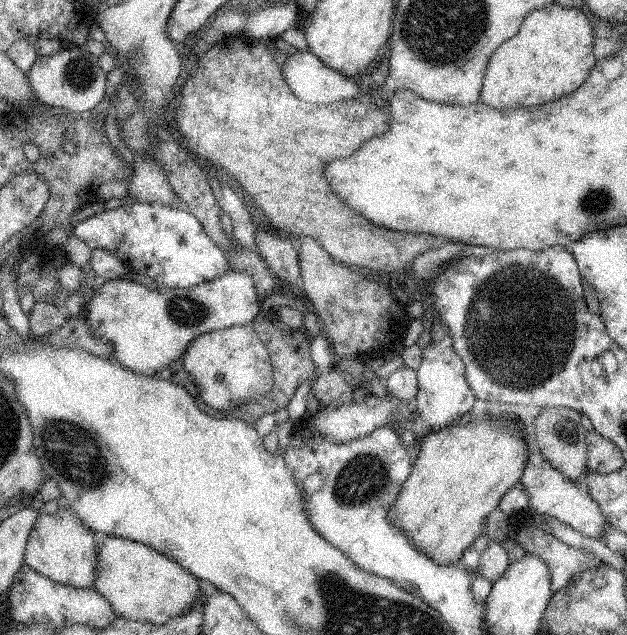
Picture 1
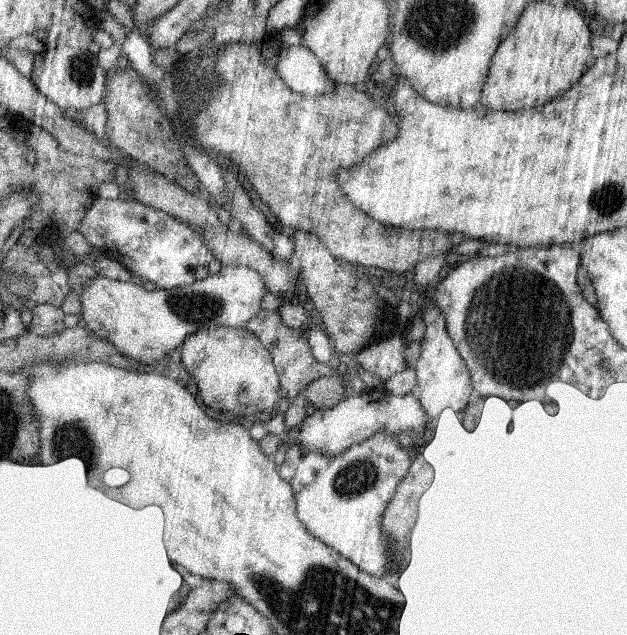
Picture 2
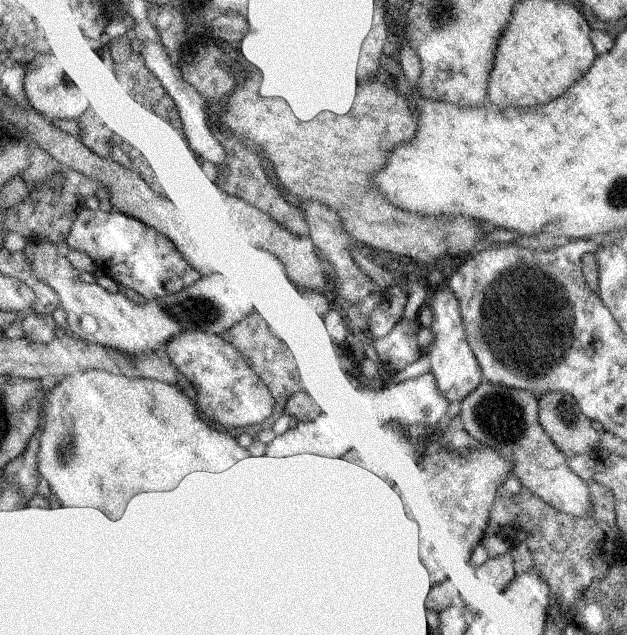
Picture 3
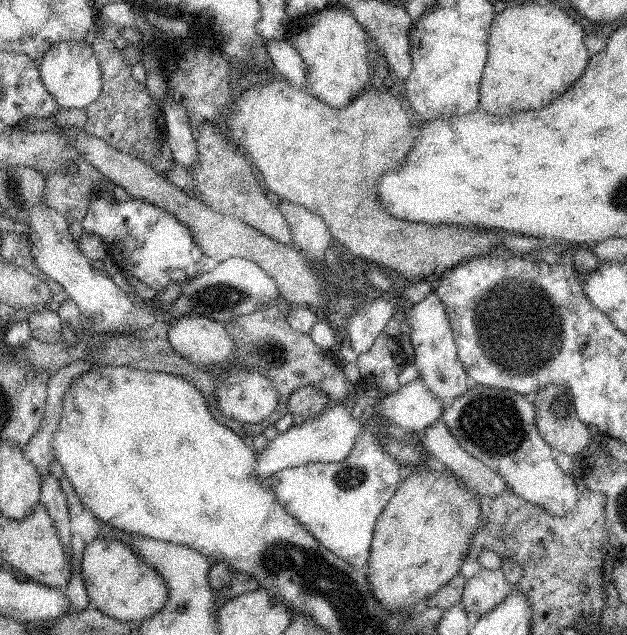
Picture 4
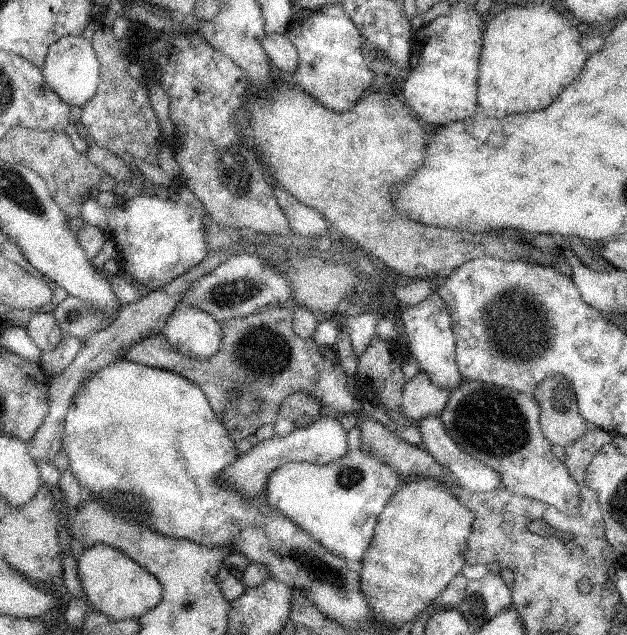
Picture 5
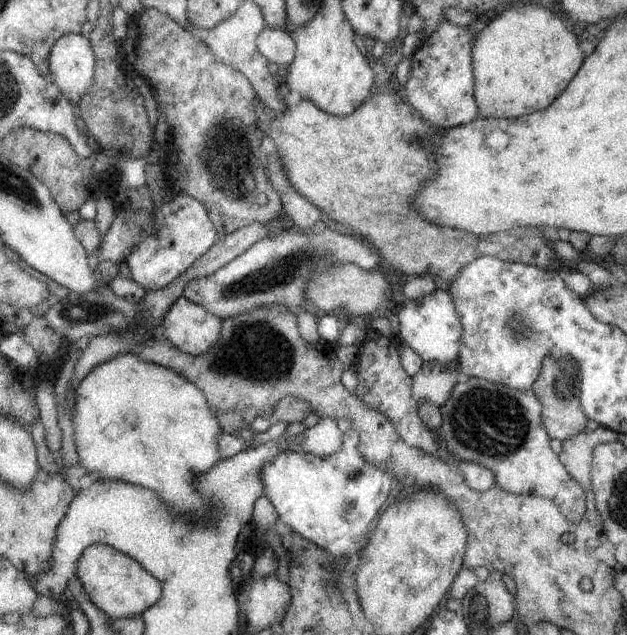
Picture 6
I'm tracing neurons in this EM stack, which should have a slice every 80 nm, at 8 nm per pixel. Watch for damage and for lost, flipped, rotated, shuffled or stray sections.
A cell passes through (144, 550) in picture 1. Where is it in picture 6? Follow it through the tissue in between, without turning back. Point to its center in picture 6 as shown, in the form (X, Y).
(121, 586)

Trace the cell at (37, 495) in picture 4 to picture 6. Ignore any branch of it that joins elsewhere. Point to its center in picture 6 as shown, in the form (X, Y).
(10, 447)

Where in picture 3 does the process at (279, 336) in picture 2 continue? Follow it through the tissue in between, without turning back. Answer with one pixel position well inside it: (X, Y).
(274, 361)

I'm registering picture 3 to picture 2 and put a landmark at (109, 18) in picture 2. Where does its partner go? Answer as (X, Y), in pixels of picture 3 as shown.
(121, 9)

